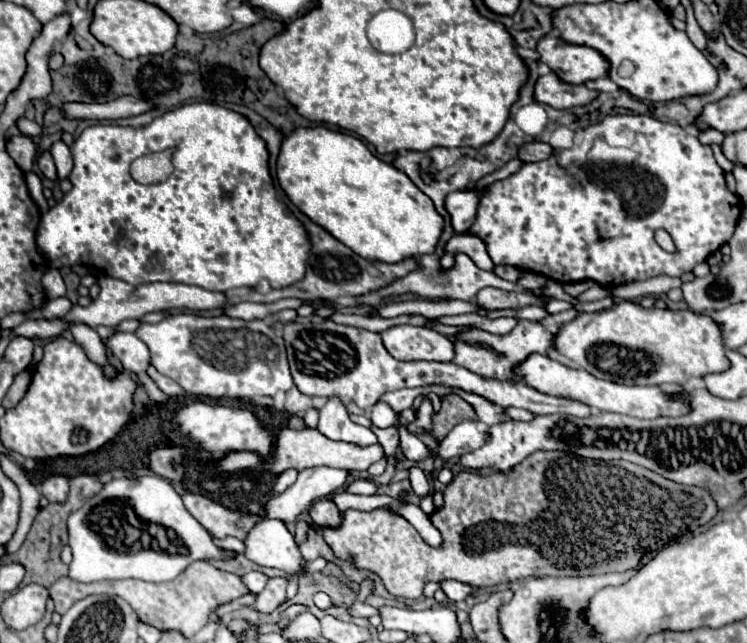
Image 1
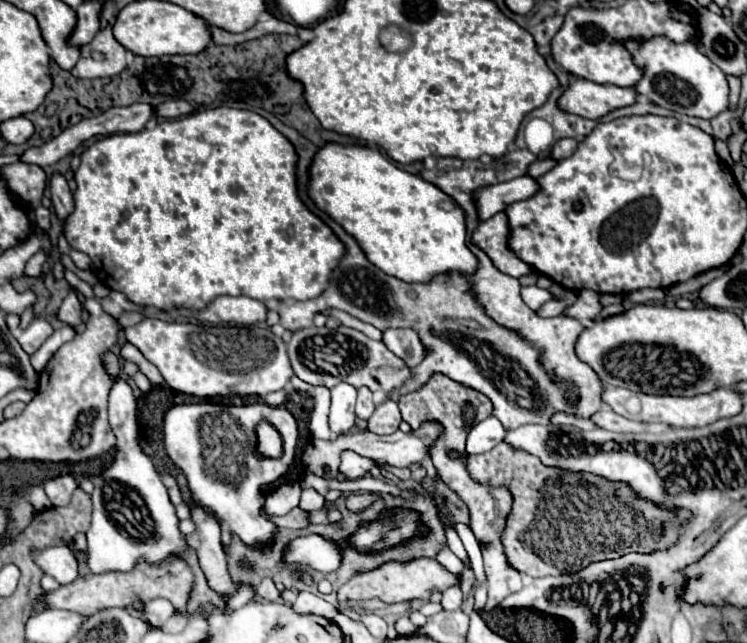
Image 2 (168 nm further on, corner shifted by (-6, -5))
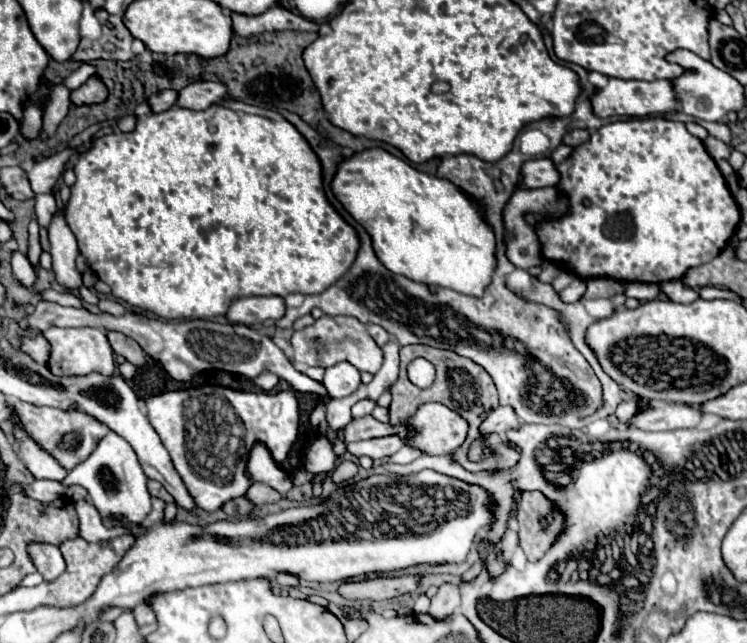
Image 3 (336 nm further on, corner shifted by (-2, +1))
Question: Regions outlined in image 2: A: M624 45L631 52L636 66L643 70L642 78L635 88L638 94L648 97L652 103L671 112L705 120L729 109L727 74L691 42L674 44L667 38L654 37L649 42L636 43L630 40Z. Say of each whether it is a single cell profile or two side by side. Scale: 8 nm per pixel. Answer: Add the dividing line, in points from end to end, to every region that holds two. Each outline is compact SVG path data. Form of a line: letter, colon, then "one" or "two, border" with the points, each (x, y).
A: one

